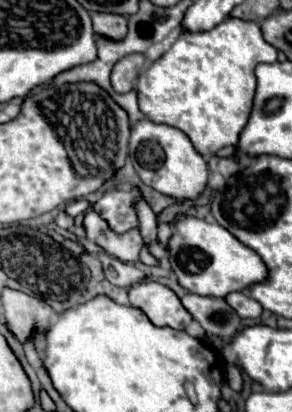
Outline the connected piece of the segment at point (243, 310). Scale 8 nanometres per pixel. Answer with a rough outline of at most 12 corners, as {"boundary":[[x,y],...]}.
{"boundary":[[230,292],[226,302],[240,318],[260,318],[262,310],[246,292]]}

